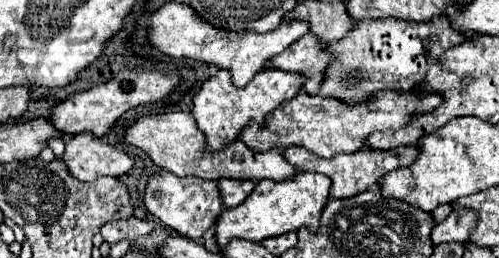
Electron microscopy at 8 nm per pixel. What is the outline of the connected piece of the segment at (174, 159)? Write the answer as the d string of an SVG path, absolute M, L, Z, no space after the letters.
M169 112L169 114L143 116L133 126L127 128L125 142L141 148L143 152L151 156L151 160L159 168L173 172L177 176L197 176L203 180L233 178L233 180L259 182L263 178L271 178L271 180L295 178L297 174L297 170L285 160L285 156L279 150L269 150L265 154L259 154L259 152L253 152L239 138L219 152L207 152L207 136L205 132L197 128L191 112Z

